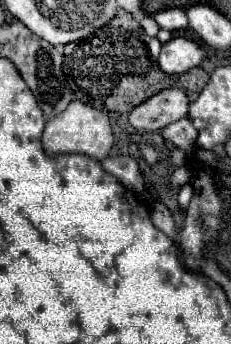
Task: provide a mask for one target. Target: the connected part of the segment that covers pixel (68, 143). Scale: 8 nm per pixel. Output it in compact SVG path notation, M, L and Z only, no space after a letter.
M73 100L65 112L53 116L43 132L43 148L47 154L87 154L95 160L103 160L113 146L113 130L109 122L109 110L91 108L91 104L83 104Z

